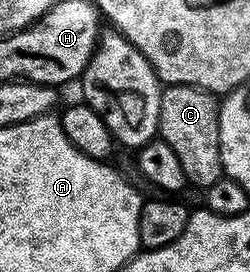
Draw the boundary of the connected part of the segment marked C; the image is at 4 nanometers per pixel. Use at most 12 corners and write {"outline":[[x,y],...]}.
{"outline":[[162,88],[159,137],[190,186],[223,176],[218,98]]}

